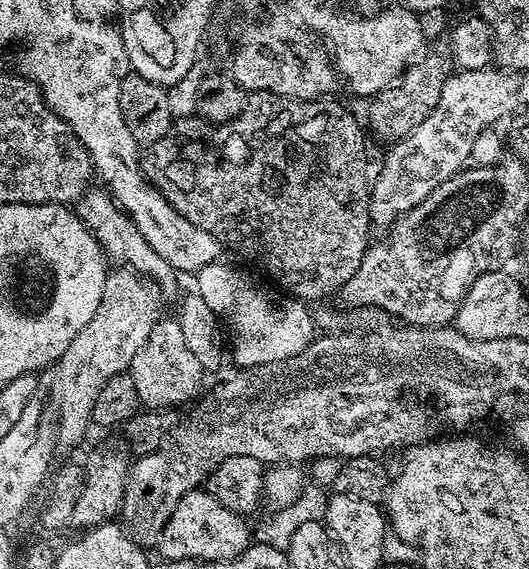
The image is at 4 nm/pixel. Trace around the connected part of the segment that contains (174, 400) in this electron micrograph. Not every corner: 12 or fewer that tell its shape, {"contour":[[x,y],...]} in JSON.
{"contour":[[161,320],[130,373],[141,407],[176,408],[206,371]]}

